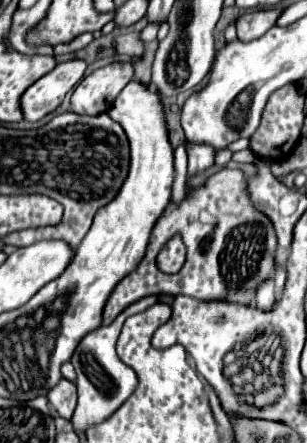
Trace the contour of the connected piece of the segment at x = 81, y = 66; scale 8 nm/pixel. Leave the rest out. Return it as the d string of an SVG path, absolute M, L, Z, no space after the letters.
M80 59L58 63L50 73L32 83L20 97L20 109L24 121L40 121L64 101L66 93L74 89L86 71L86 63Z

